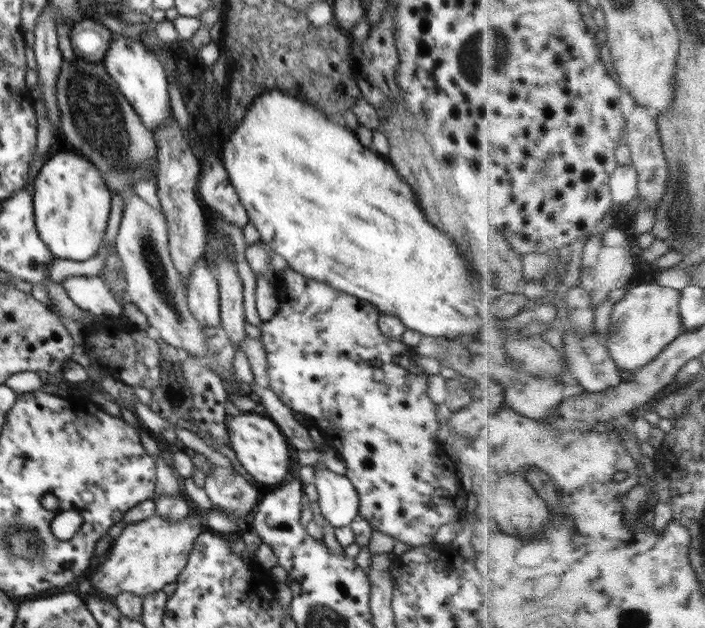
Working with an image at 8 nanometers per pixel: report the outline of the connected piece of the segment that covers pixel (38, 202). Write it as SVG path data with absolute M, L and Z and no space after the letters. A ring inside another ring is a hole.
M60 151L53 157L50 157L44 166L40 168L38 175L34 179L34 192L33 192L33 212L35 215L35 225L38 230L40 239L44 242L44 245L50 250L50 253L54 256L54 258L58 259L66 259L66 260L75 260L78 262L82 262L92 258L94 255L98 254L101 248L101 243L107 228L107 223L109 222L109 217L111 214L111 198L113 196L106 190L106 184L104 184L104 180L102 180L103 174L100 174L86 158L82 158L82 156L78 156L78 152L76 154L72 154L72 152L63 152Z

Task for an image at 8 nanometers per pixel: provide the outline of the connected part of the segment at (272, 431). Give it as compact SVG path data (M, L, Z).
M261 410L240 412L227 424L229 446L236 453L244 470L258 482L267 486L282 485L290 475L290 448L278 425Z

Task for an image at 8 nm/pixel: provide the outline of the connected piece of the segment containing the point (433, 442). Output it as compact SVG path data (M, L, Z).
M286 265L281 267L281 283L277 283L275 288L279 301L278 313L269 321L263 322L261 329L261 340L268 361L266 372L270 379L270 389L274 390L274 394L278 395L294 411L301 413L322 431L327 431L330 438L340 438L341 442L332 442L332 440L326 440L326 442L330 446L335 446L334 450L343 457L347 468L345 475L357 489L356 493L359 496L359 514L370 522L372 530L392 535L395 540L408 539L416 546L437 541L448 533L449 525L456 521L458 514L466 512L468 494L462 491L460 483L456 479L456 464L436 439L438 428L441 426L439 422L441 415L436 413L437 404L427 395L429 374L416 365L415 351L401 342L401 339L387 338L378 327L379 312L376 307L356 296L336 290L324 282L307 278Z

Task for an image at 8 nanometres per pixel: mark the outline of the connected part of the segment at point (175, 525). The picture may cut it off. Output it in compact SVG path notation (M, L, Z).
M196 512L188 513L180 521L170 521L154 513L140 522L126 525L122 533L112 540L110 554L102 564L102 570L90 578L91 592L114 598L122 592L145 597L150 592L162 590L165 584L176 582L188 562L194 541L202 533L202 524Z

